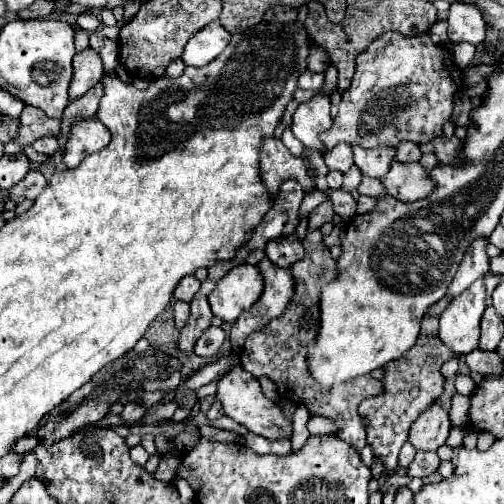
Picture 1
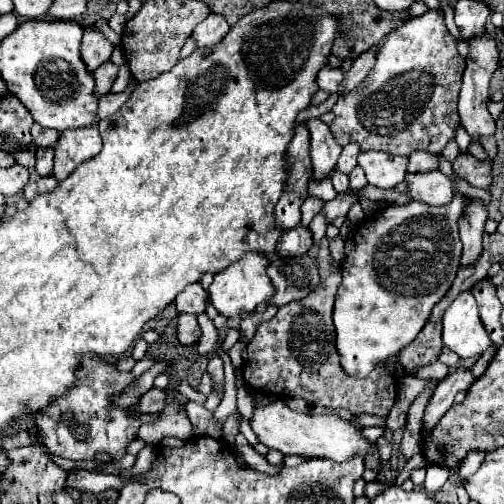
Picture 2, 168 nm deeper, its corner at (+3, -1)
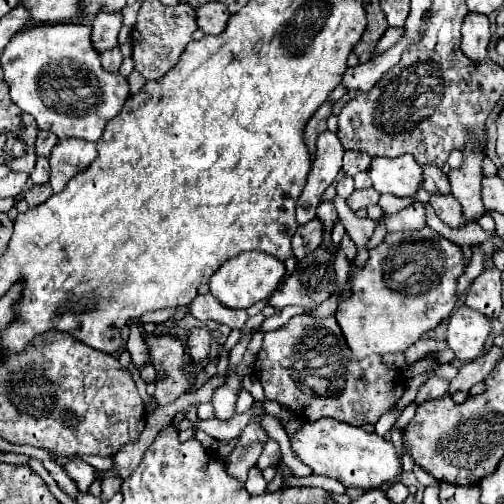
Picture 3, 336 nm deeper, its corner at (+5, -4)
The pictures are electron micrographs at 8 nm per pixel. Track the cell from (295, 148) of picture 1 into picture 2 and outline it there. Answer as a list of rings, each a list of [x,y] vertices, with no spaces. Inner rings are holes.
[[[324,178],[322,182],[312,180],[310,182],[310,194],[316,196],[316,198],[322,198],[324,202],[330,202],[330,200],[334,200],[338,196],[338,192],[334,190],[334,186],[332,186],[332,182],[328,178]]]

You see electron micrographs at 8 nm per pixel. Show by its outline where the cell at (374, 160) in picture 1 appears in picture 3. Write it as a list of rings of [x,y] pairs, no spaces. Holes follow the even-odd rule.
[[[412,155],[400,157],[374,157],[368,167],[372,187],[380,193],[390,193],[396,197],[410,197],[420,189],[422,167]]]

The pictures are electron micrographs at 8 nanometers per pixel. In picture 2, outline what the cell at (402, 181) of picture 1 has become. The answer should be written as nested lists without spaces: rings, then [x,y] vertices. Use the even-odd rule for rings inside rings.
[[[440,170],[408,174],[406,180],[410,184],[408,196],[428,206],[446,206],[454,196],[452,182]]]

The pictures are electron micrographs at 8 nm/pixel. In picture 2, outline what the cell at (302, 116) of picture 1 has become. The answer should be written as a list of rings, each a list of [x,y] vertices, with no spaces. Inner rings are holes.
[[[312,118],[308,120],[308,128],[312,134],[312,148],[310,148],[310,156],[312,156],[312,166],[314,166],[314,180],[322,180],[326,176],[332,174],[336,160],[342,152],[342,146],[334,140],[330,128],[320,120],[320,118]]]

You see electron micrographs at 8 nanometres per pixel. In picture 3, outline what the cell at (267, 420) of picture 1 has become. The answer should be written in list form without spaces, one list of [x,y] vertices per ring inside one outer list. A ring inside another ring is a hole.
[[[322,417],[316,421],[304,419],[298,431],[290,437],[290,447],[294,455],[312,469],[312,473],[332,477],[346,487],[362,487],[366,491],[378,489],[392,481],[400,469],[398,453],[390,441],[332,417]]]

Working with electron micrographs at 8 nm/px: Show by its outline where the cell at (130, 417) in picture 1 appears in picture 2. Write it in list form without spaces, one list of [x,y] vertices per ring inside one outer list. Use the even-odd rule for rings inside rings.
[[[148,390],[142,398],[140,398],[140,404],[138,404],[138,410],[144,412],[144,414],[152,414],[152,412],[160,412],[166,404],[166,390]]]

